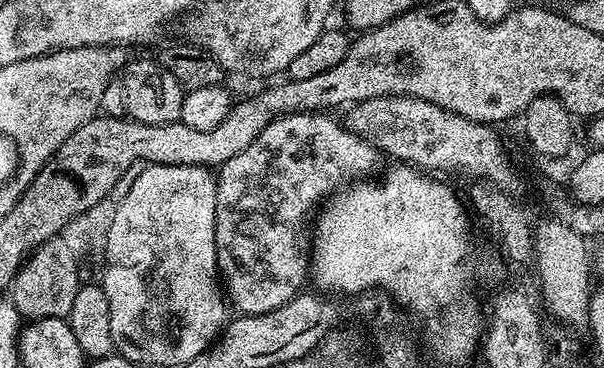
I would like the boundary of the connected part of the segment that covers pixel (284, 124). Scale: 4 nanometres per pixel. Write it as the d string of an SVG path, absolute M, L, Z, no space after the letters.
M306 111L296 115L283 115L279 119L274 119L257 137L253 137L253 145L248 145L244 151L237 153L237 157L229 157L222 167L217 171L217 201L215 202L215 266L219 269L219 277L222 286L225 288L226 298L236 307L239 315L264 315L281 305L285 305L296 295L304 290L303 282L309 279L309 219L307 214L318 212L321 204L330 199L337 191L342 191L344 187L374 176L380 170L379 159L381 153L369 141L357 137L350 127L339 123L334 119L334 114L322 111Z

